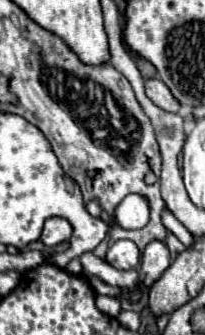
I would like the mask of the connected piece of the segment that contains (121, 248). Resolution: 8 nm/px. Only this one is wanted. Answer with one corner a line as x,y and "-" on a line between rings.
117,240
109,250
105,258
113,268
117,270
133,270
139,266
141,252
131,240

